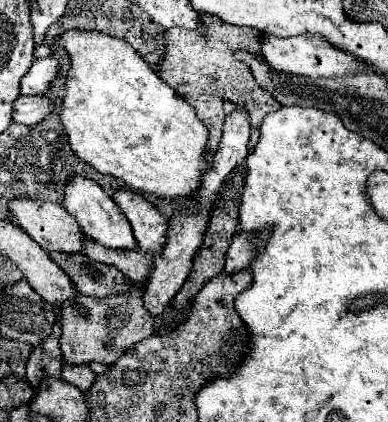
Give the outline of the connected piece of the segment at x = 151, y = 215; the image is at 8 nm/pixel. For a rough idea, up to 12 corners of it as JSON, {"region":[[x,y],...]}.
{"region":[[140,193],[112,199],[128,217],[140,251],[160,255],[166,217]]}

